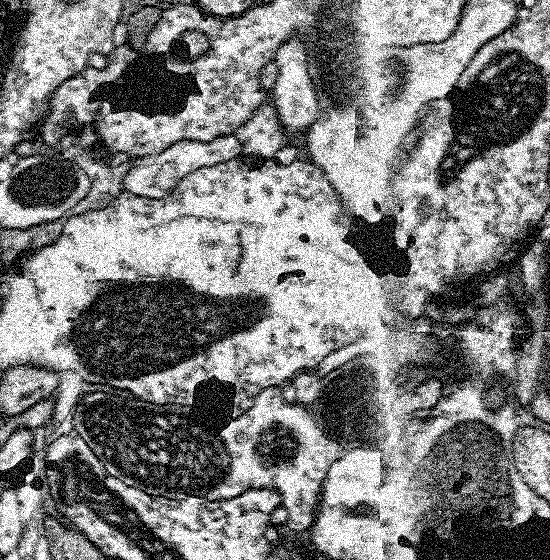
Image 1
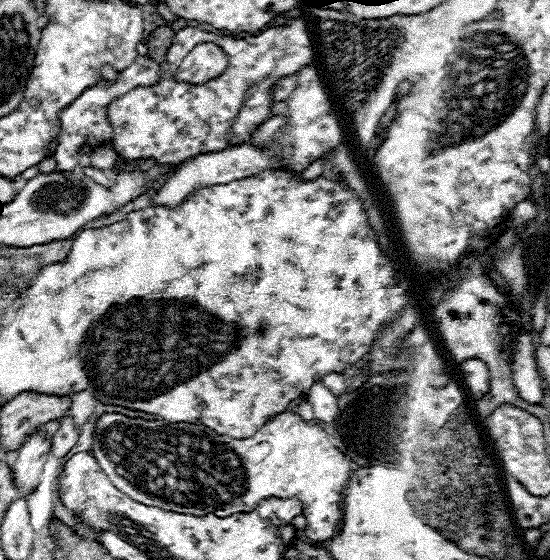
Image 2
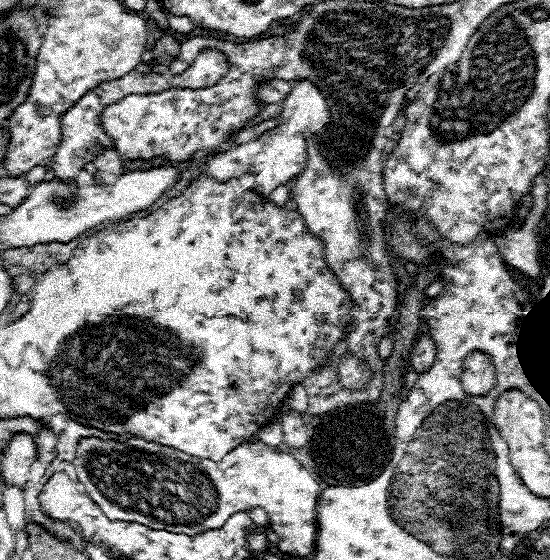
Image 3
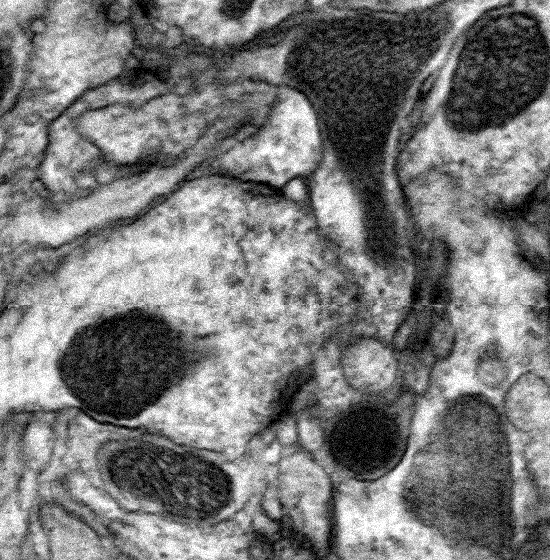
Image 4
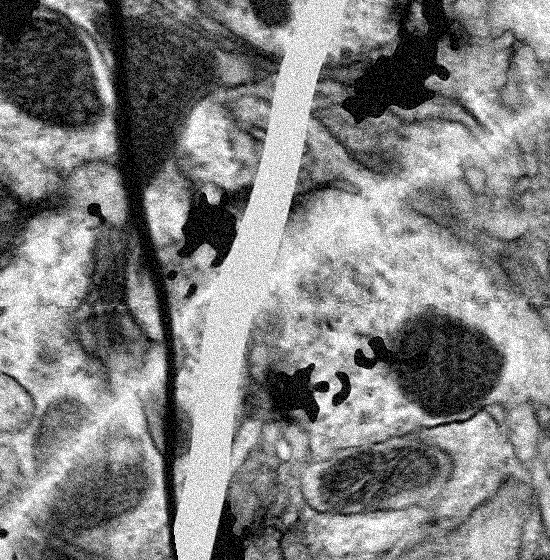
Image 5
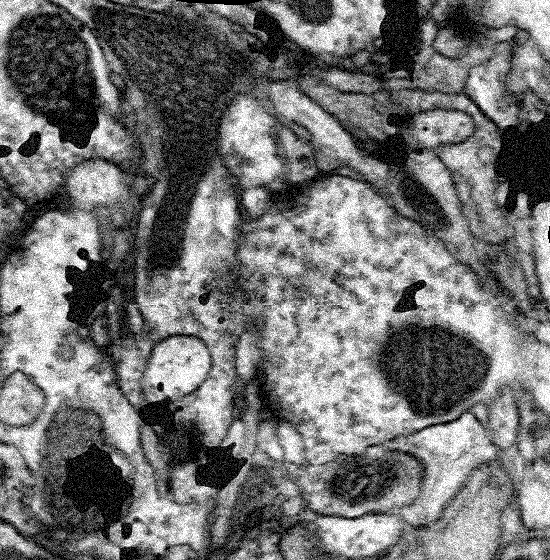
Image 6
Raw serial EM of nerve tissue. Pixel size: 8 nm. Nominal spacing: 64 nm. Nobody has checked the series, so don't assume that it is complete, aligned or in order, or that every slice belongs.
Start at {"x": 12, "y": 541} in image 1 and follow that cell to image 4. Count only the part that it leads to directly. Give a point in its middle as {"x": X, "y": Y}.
{"x": 10, "y": 522}

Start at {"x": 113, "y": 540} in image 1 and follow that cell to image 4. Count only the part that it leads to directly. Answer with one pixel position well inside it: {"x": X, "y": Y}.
{"x": 188, "y": 556}

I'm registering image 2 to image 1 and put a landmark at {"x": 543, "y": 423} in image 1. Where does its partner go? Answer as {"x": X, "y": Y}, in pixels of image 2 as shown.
{"x": 522, "y": 409}

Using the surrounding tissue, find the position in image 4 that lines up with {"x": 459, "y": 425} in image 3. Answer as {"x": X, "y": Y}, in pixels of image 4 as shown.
{"x": 473, "y": 418}

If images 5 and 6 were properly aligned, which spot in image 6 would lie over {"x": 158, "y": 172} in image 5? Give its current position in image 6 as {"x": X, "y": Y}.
{"x": 209, "y": 168}

